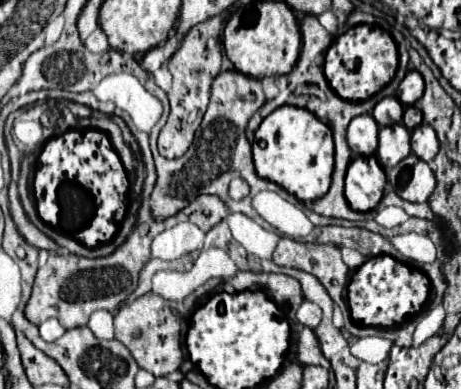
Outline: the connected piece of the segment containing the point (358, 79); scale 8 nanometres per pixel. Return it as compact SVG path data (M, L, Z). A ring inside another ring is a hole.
M357 24L347 32L339 34L325 54L325 76L331 88L345 100L359 102L371 98L383 86L391 82L399 64L397 44L389 32L377 24Z

